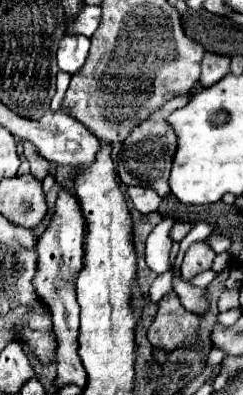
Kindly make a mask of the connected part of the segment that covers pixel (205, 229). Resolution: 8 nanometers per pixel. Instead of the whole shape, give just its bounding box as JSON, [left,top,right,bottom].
[172,223,212,277]

